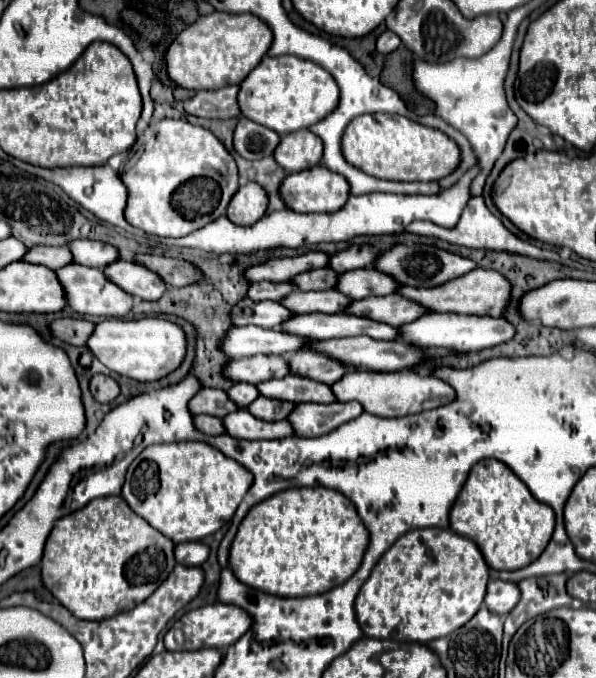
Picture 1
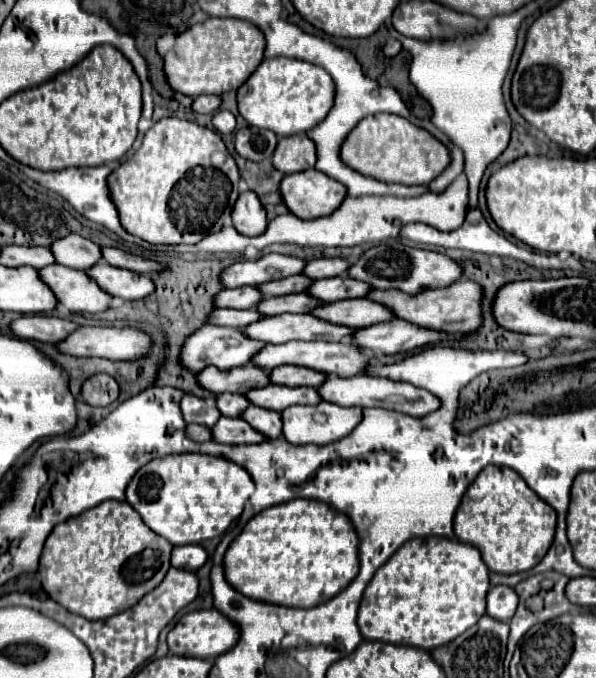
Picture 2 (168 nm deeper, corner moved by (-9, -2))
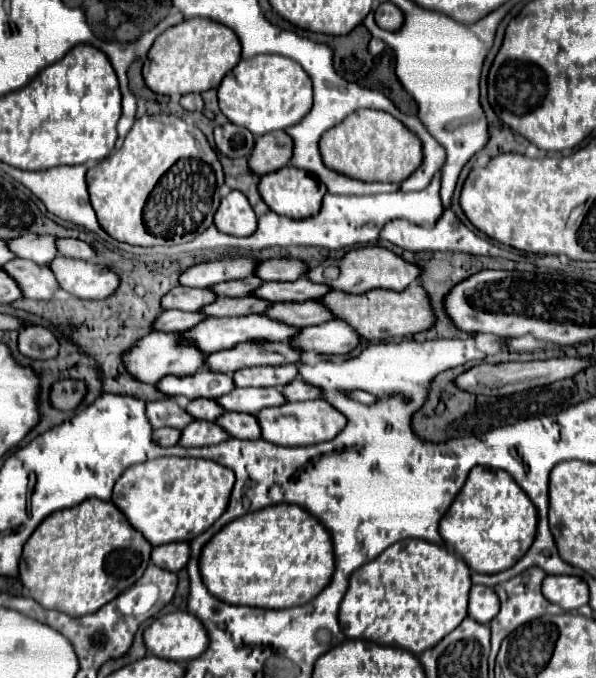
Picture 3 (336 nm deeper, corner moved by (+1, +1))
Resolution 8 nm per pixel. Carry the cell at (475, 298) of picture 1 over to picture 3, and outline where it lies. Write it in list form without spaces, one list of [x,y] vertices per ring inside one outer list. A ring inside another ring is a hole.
[[[411,282],[405,290],[369,290],[365,294],[345,294],[339,290],[331,290],[325,298],[317,298],[317,302],[325,302],[339,320],[345,320],[353,330],[357,330],[359,338],[365,342],[385,342],[387,338],[409,336],[415,332],[423,332],[433,326],[435,316],[429,306],[429,298],[421,284]]]

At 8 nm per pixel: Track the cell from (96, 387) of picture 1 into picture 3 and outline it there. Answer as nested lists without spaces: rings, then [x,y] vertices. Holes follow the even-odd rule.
[[[59,380],[51,386],[49,402],[57,410],[75,410],[85,396],[85,384],[81,380]]]

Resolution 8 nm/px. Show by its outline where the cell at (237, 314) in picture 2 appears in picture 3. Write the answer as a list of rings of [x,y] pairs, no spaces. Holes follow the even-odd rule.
[[[163,310],[153,322],[155,332],[185,332],[205,320],[201,312],[181,312],[181,310]]]

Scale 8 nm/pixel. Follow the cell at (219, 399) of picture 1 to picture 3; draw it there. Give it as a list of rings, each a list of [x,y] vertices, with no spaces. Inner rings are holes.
[[[167,398],[157,400],[157,402],[149,402],[145,410],[147,410],[147,418],[149,418],[151,428],[169,426],[169,428],[175,428],[175,430],[183,430],[189,422],[195,420],[183,408],[179,408],[177,404],[173,404]]]

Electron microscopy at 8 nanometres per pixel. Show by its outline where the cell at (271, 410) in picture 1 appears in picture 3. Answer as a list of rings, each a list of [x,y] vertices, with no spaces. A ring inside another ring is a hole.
[[[223,412],[215,422],[231,438],[239,438],[239,440],[257,440],[257,438],[261,438],[261,428],[257,424],[257,418],[251,416],[251,414]]]

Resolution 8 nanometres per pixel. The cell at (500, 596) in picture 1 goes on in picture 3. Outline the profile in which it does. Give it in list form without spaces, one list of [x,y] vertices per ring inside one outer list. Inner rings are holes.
[[[471,586],[469,616],[481,624],[489,624],[499,612],[499,598],[489,586]]]

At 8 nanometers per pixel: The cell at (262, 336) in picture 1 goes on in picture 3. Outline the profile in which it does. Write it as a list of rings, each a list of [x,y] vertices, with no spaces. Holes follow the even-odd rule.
[[[149,332],[141,342],[135,342],[129,350],[125,350],[125,370],[137,378],[137,382],[157,384],[157,378],[167,374],[181,376],[181,374],[195,374],[205,364],[205,354],[201,354],[193,342],[183,342],[179,334],[165,334],[165,332]]]

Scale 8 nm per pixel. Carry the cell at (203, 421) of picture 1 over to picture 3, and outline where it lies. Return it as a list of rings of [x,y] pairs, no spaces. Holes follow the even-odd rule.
[[[161,428],[161,430],[153,430],[153,440],[167,448],[167,446],[175,446],[179,442],[179,430],[173,428]]]

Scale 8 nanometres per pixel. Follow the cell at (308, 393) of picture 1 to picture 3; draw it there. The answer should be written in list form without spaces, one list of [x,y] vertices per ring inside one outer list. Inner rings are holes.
[[[233,388],[233,394],[225,394],[225,398],[215,400],[227,412],[245,412],[245,414],[259,414],[259,410],[269,406],[285,404],[281,392],[277,388]]]

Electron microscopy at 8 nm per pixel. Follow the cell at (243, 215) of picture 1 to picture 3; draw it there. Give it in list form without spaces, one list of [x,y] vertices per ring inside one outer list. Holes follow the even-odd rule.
[[[233,190],[219,204],[215,226],[231,236],[251,236],[257,230],[257,216],[245,194]]]

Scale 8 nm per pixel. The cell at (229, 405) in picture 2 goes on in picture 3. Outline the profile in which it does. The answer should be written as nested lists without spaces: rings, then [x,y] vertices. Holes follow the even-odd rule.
[[[203,398],[191,400],[185,410],[197,420],[211,420],[211,422],[217,420],[217,416],[221,416],[223,412],[223,408],[215,400],[203,400]]]

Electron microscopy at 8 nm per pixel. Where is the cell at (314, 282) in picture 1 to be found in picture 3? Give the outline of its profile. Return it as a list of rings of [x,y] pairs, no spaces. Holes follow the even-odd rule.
[[[249,276],[249,278],[243,278],[243,280],[233,280],[233,282],[221,282],[217,286],[211,286],[211,290],[217,294],[217,296],[229,296],[229,298],[239,298],[239,296],[245,296],[245,294],[251,294],[257,286],[261,286],[263,282],[255,276]]]

